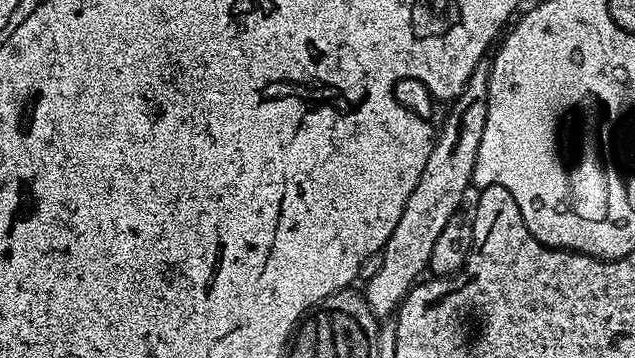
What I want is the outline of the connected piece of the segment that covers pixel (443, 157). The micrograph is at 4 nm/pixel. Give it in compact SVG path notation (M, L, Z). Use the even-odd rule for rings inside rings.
M487 59L480 60L462 94L455 96L447 105L449 108L444 116L444 125L435 133L432 153L430 158L426 158L418 186L414 186L414 194L406 198L402 218L398 218L394 234L390 234L384 243L376 273L369 278L368 285L363 285L366 302L377 318L391 317L403 304L409 290L425 275L423 272L428 268L430 250L434 250L438 234L442 234L446 222L450 222L450 218L461 211L460 203L468 188L473 187L472 175L478 158L478 146L482 146L482 130L486 126L488 113L489 67Z

